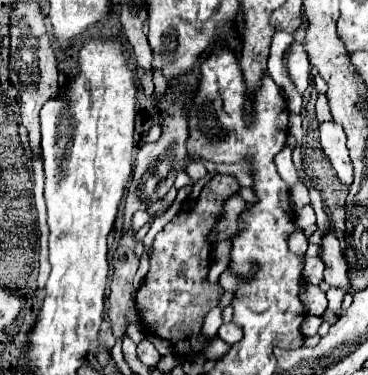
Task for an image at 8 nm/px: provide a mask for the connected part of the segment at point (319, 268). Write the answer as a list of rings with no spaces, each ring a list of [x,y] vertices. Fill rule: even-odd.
[[[306,256],[304,260],[304,278],[310,282],[310,284],[320,284],[322,280],[322,272],[324,272],[324,262],[318,258],[318,256]]]

